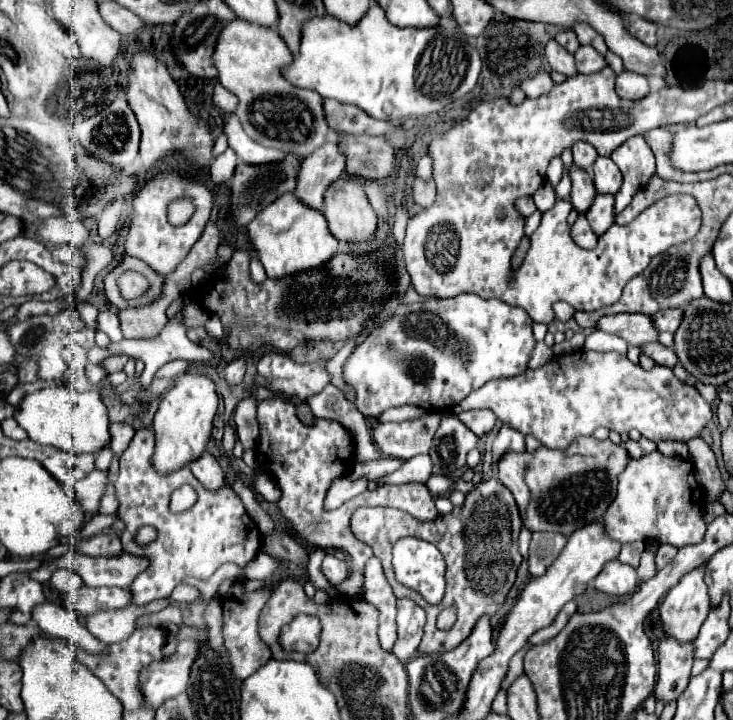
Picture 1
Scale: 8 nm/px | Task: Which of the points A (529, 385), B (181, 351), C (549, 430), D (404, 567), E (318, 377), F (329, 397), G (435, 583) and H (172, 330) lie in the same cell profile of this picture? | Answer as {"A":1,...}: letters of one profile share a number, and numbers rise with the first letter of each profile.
{"A":1,"B":2,"C":1,"D":3,"E":4,"F":5,"G":3,"H":2}

